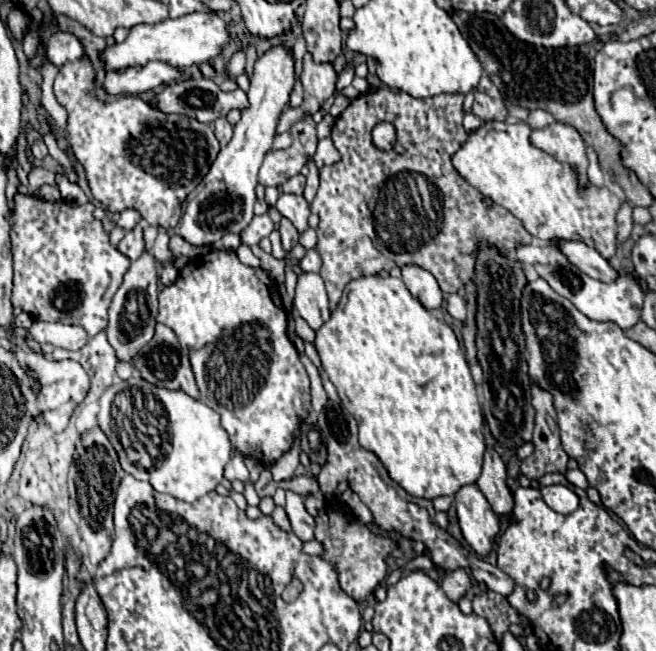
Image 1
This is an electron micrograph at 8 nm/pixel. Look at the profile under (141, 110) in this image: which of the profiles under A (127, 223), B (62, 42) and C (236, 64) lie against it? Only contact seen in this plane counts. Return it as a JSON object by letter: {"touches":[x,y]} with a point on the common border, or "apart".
{"A":{"touches":[133,209]},"B":{"touches":[71,60]},"C":"apart"}

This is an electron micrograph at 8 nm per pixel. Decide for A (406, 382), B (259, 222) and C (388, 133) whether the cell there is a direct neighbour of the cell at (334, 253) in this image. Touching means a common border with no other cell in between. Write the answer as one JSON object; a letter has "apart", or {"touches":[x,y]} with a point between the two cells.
{"A":{"touches":[356,279]},"B":"apart","C":{"touches":[373,140]}}

